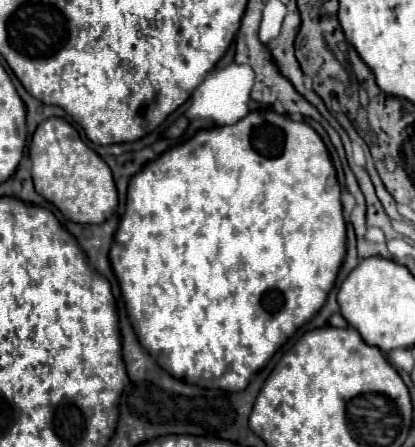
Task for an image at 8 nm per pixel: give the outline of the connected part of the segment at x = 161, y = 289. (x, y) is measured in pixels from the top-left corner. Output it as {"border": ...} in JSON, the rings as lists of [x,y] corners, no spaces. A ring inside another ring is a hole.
{"border":[[[251,111],[247,117],[235,125],[221,125],[211,129],[199,129],[185,143],[167,149],[155,161],[149,161],[139,173],[129,181],[125,215],[115,231],[115,239],[109,251],[111,267],[119,279],[121,295],[129,313],[129,321],[137,333],[139,343],[145,351],[159,363],[161,369],[179,377],[181,381],[217,387],[225,391],[243,391],[251,379],[273,353],[307,323],[327,301],[327,295],[337,279],[337,271],[345,257],[345,221],[341,207],[341,189],[337,181],[335,167],[321,137],[307,125],[289,121],[287,117],[273,113],[263,115]]]}

